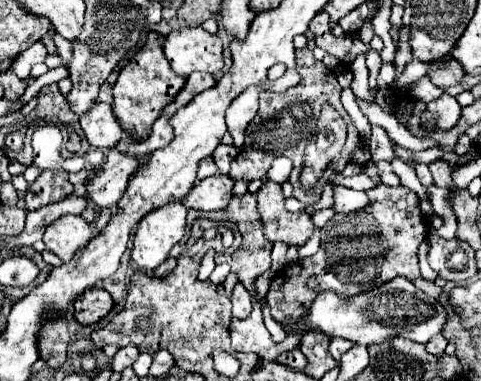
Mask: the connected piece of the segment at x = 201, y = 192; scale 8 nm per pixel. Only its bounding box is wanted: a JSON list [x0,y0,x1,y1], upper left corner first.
[183,175,233,211]

